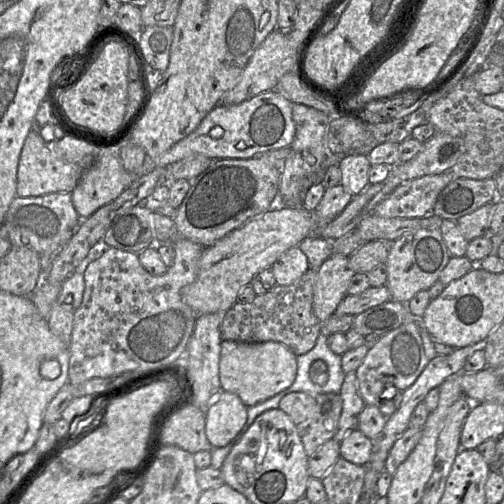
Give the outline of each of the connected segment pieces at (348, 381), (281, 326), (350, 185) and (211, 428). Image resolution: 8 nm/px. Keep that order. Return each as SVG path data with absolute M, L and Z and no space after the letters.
M356 372L345 374L339 394L342 398L342 411L337 432L333 437L338 443L340 443L349 432L357 429L359 415L365 405L359 390Z
M308 269L291 285L275 285L270 291L256 295L251 303L235 303L223 314L221 339L257 343L275 341L284 344L296 356L310 351L321 333L322 324L313 311L313 293L317 271Z
M347 155L339 162L341 185L352 196L361 193L368 185L368 172L371 163L367 155Z
M221 391L213 398L205 409L205 433L214 448L221 448L236 437L247 421L247 406L234 393Z

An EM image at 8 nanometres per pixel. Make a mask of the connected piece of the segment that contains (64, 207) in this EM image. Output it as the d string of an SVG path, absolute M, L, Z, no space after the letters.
M69 192L50 193L37 197L15 197L5 215L4 225L12 247L28 247L41 254L55 254L74 234L82 219Z

